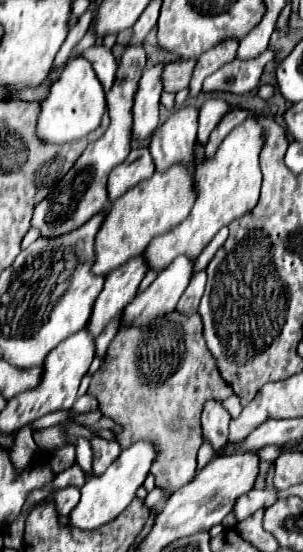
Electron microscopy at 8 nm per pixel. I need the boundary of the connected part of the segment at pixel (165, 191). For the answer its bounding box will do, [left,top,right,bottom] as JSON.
[92,164,194,274]

